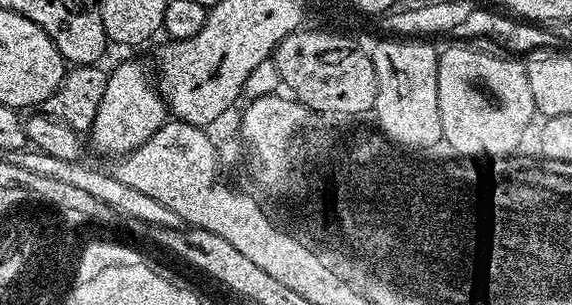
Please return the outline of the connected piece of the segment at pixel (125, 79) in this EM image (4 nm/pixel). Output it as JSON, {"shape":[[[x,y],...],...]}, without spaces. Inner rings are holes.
{"shape":[[[122,61],[113,70],[109,70],[104,87],[104,99],[96,119],[88,131],[88,141],[94,144],[98,153],[109,159],[125,157],[136,147],[144,144],[149,137],[156,135],[159,127],[166,124],[168,110],[161,93],[152,84],[152,77],[138,61]]]}

